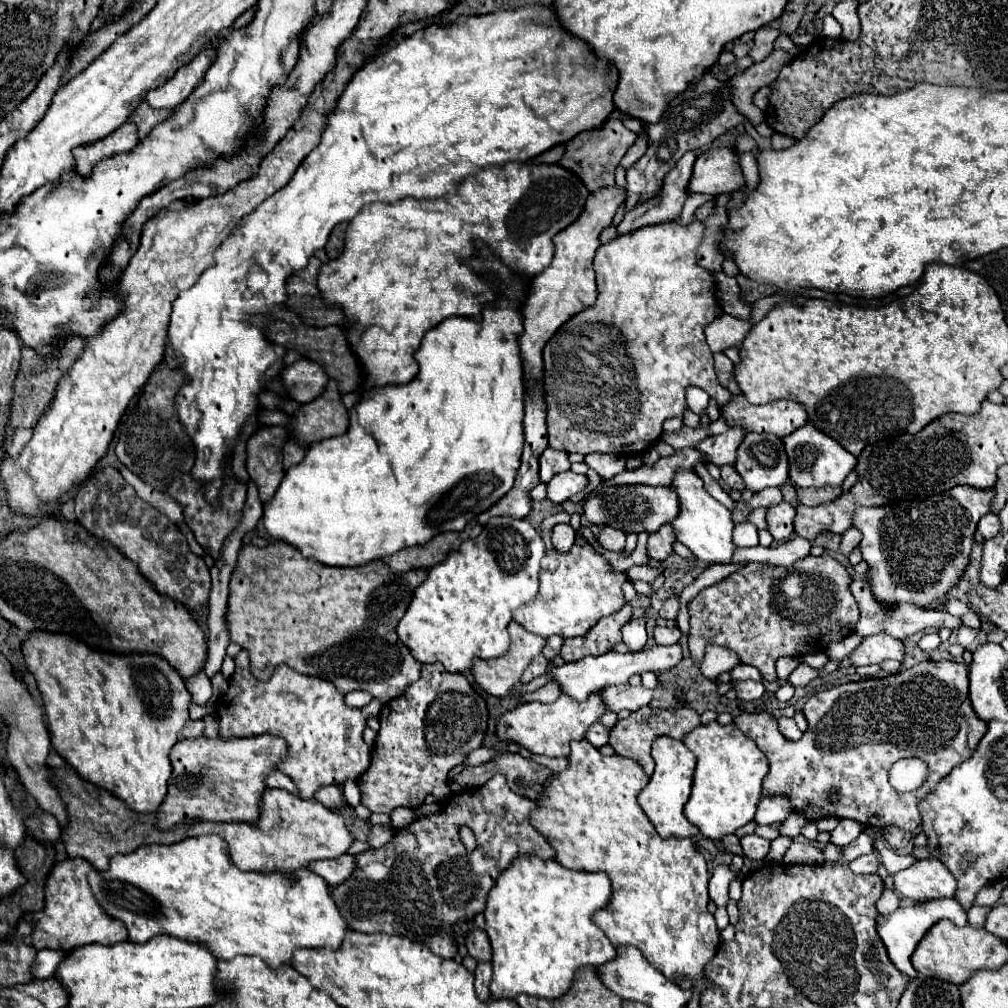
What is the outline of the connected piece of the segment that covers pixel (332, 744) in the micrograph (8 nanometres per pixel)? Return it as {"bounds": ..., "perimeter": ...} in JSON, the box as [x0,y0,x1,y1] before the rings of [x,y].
{"bounds":[220,651,382,799],"perimeter":[[[240,651],[234,657],[236,663],[236,671],[230,679],[230,689],[226,693],[226,697],[220,703],[220,733],[224,735],[222,739],[228,737],[254,737],[254,735],[262,735],[262,733],[270,733],[270,735],[280,735],[288,741],[288,755],[284,759],[284,763],[280,763],[280,771],[286,773],[296,787],[300,789],[300,797],[302,799],[310,799],[318,787],[322,785],[342,785],[346,779],[358,779],[370,765],[370,747],[364,743],[362,739],[362,731],[366,727],[366,719],[368,717],[376,717],[382,709],[382,703],[378,699],[372,699],[370,705],[362,709],[350,707],[344,703],[344,693],[336,691],[336,687],[332,687],[332,683],[320,679],[320,677],[310,677],[310,675],[302,675],[294,669],[290,669],[288,665],[280,665],[276,667],[274,675],[270,681],[258,681],[248,665],[248,659],[242,659],[242,653],[248,651]]]}

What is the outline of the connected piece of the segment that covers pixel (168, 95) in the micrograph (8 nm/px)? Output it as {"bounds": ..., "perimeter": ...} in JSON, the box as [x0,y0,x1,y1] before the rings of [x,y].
{"bounds":[146,45,212,109],"perimeter":[[[208,45],[206,51],[200,51],[200,55],[192,59],[192,63],[180,67],[180,71],[176,71],[176,75],[168,79],[164,87],[148,91],[146,103],[154,109],[176,109],[178,105],[182,105],[184,99],[188,99],[188,95],[200,83],[204,69],[210,65],[210,59],[212,59],[212,45]]]}

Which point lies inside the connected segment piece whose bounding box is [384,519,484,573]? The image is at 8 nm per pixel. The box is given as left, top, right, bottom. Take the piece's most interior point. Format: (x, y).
(436, 550)

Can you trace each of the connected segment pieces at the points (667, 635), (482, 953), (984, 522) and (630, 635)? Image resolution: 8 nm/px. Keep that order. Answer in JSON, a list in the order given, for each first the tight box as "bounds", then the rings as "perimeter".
[{"bounds":[654,627,682,645],"perimeter":[[[656,627],[654,629],[654,641],[658,645],[674,645],[674,643],[680,641],[680,637],[682,637],[682,633],[680,633],[678,627],[674,627],[674,629],[670,629],[670,627]]]},{"bounds":[466,927,492,961],"perimeter":[[[472,927],[466,935],[466,949],[468,953],[476,959],[476,961],[490,961],[492,959],[492,947],[490,947],[490,939],[486,935],[484,929]]]},{"bounds":[978,513,1000,539],"perimeter":[[[988,513],[980,519],[978,531],[984,535],[984,539],[992,539],[1000,533],[1000,517],[996,513]]]},{"bounds":[622,617,648,651],"perimeter":[[[644,617],[632,619],[630,623],[624,625],[622,635],[624,635],[622,641],[628,645],[630,651],[640,651],[640,649],[644,649],[646,639],[648,639],[648,635],[646,635],[646,619],[644,619]]]}]

